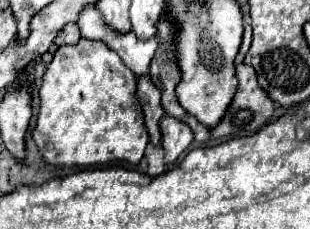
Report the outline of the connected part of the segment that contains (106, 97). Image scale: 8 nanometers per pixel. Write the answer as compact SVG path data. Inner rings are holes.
M82 37L76 45L58 47L42 77L40 111L32 137L42 159L54 167L112 161L138 165L148 145L148 131L136 99L136 75L102 41Z

